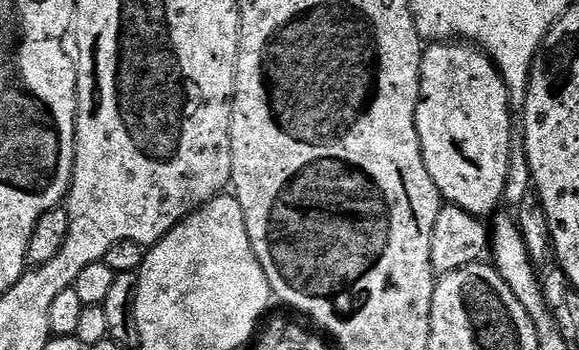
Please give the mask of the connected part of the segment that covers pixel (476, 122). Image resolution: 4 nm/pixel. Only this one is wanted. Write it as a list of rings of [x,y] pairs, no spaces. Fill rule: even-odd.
[[[432,43],[423,50],[416,130],[426,171],[430,171],[430,179],[434,179],[441,198],[447,204],[462,207],[481,219],[487,218],[487,213],[495,214],[495,209],[504,201],[508,164],[512,162],[514,152],[514,113],[512,117],[508,105],[508,88],[487,53],[468,43]]]

